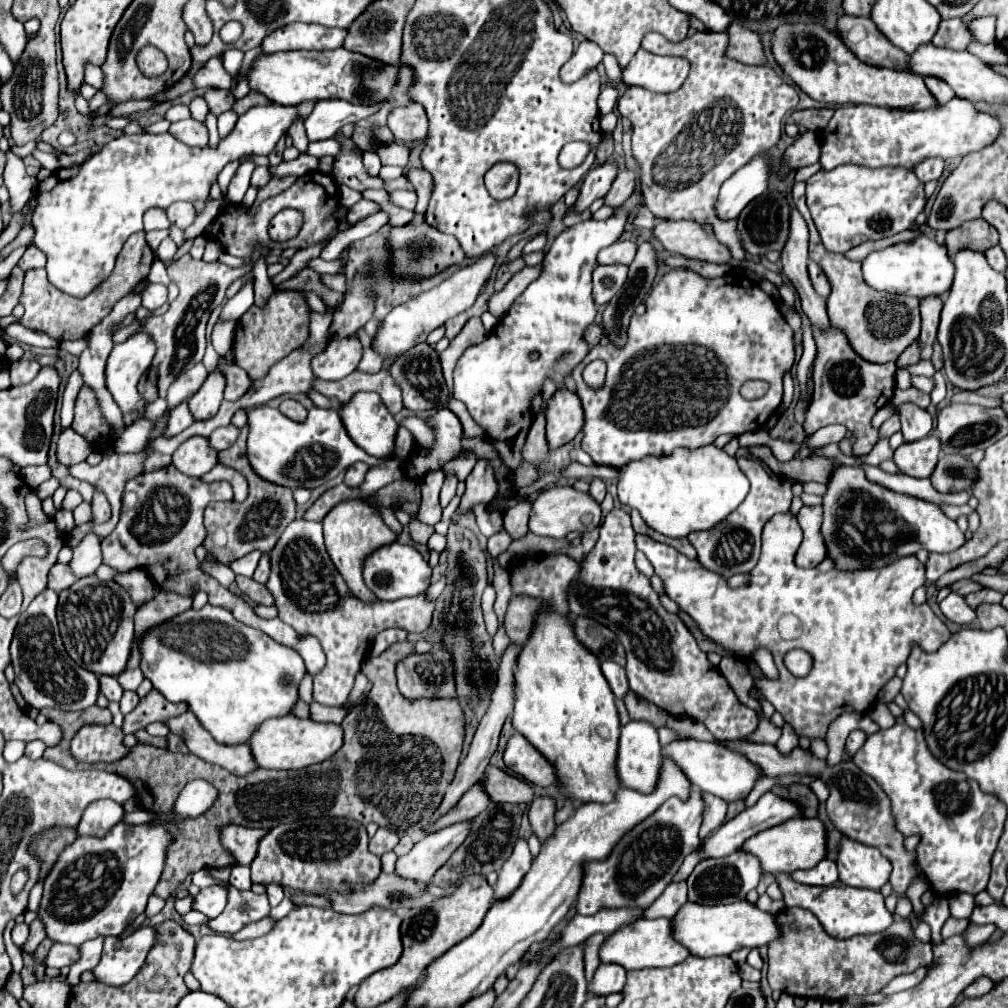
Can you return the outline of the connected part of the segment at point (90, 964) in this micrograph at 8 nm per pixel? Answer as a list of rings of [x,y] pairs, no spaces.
[[[98,936],[98,938],[94,938],[94,940],[84,942],[84,944],[78,946],[80,958],[78,958],[74,964],[70,964],[70,974],[66,976],[66,982],[70,982],[72,986],[76,986],[80,974],[86,972],[86,970],[92,970],[92,968],[98,964],[100,954],[102,954],[102,944],[104,944],[104,936],[102,936],[102,938]]]

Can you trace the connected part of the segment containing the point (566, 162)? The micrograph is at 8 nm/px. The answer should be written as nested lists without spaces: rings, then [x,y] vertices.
[[[570,142],[560,152],[560,166],[562,168],[576,168],[585,160],[592,146],[588,142]]]

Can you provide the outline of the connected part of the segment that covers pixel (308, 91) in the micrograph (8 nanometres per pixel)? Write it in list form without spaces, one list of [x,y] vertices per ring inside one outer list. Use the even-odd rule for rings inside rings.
[[[346,48],[326,50],[326,52],[278,52],[278,54],[262,54],[254,68],[246,74],[250,80],[250,88],[266,94],[272,102],[280,106],[298,106],[306,100],[330,100],[342,98],[346,102],[374,106],[388,102],[392,90],[398,82],[400,66],[382,64],[380,60],[354,54]]]

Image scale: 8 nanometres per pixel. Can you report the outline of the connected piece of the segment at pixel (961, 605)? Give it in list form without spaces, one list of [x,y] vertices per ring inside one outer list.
[[[950,592],[942,602],[940,602],[940,610],[942,614],[956,622],[956,624],[962,624],[962,626],[968,626],[976,620],[976,612],[964,602],[962,596],[958,596],[956,592]]]

